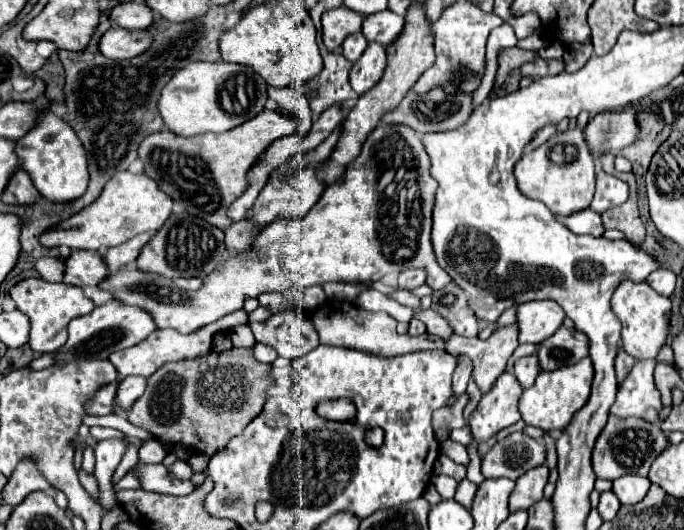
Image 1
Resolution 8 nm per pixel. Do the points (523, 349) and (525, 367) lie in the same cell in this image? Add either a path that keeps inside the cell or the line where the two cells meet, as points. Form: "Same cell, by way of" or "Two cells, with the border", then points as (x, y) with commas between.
Two cells, with the border (512, 372), (514, 364), (520, 358), (535, 355)

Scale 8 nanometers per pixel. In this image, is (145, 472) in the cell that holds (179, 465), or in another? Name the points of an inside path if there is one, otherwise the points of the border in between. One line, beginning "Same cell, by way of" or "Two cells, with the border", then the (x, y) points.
Two cells, with the border (170, 469), (170, 472), (172, 472), (172, 474), (174, 474), (176, 478), (181, 478), (182, 480), (191, 480)

